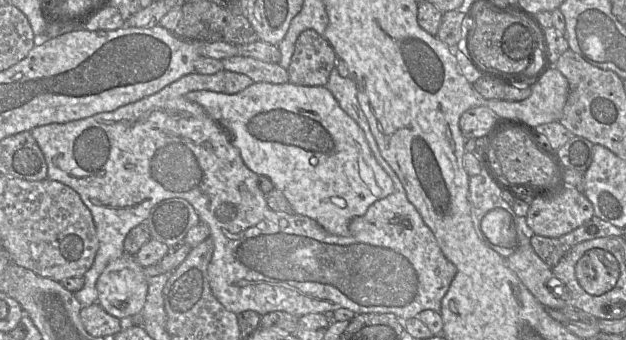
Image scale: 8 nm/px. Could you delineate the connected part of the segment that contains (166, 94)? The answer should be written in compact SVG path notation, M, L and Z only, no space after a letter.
M336 55L334 67L330 73L325 87L336 98L339 106L362 128L370 150L372 151L377 162L390 176L394 185L393 193L374 202L367 209L363 216L355 217L350 221L348 236L330 234L325 231L315 220L307 216L275 212L270 209L266 203L265 194L259 188L257 183L259 175L254 173L245 165L239 150L231 143L227 133L223 130L223 128L216 121L214 121L200 105L186 98L186 95L189 92L198 90L224 92L224 75L226 70L221 70L211 75L193 72L182 76L178 80L164 87L159 92L156 92L136 102L122 106L114 111L98 113L87 118L74 120L67 123L51 123L38 126L31 130L30 132L37 141L46 159L48 166L47 178L50 180L59 181L76 191L83 203L90 210L95 223L97 237L99 240L99 249L95 256L93 265L83 276L83 288L77 292L74 292L75 297L79 300L82 307L87 307L93 303L98 303L98 292L96 289L97 279L110 262L120 258L123 254L125 254L124 241L130 230L144 222L148 218L151 210L158 203L169 198L177 197L187 200L198 213L200 221L205 222L210 228L210 238L214 243L214 251L207 269L208 280L211 292L228 311L231 311L235 314L240 314L243 311L252 310L257 312L260 316L270 312L284 311L297 317L302 317L310 313L324 313L326 311L335 311L339 308L347 308L353 311L355 314L393 313L403 321L417 317L421 311L427 309L440 312L442 298L447 293L450 283L457 273L457 268L445 257L432 230L423 221L416 207L408 200L405 188L403 187L399 177L389 163L383 158L375 137L370 129L368 120L358 101L356 84L350 77L342 77L336 68L339 60L341 59L339 59Z

